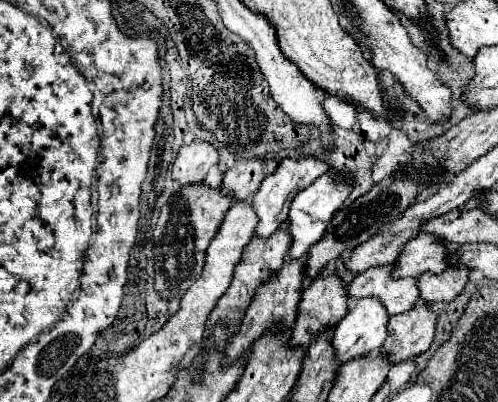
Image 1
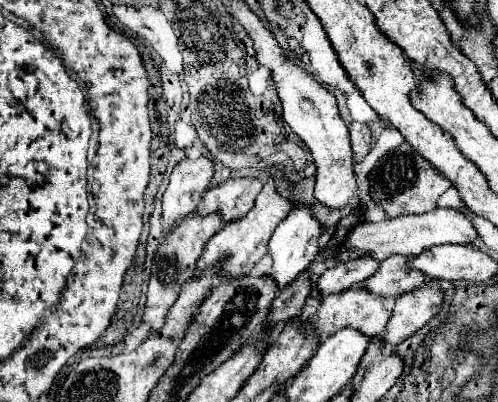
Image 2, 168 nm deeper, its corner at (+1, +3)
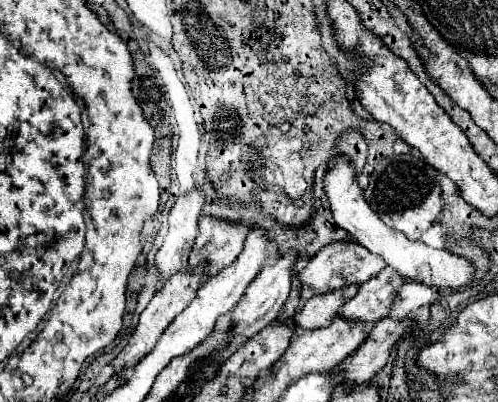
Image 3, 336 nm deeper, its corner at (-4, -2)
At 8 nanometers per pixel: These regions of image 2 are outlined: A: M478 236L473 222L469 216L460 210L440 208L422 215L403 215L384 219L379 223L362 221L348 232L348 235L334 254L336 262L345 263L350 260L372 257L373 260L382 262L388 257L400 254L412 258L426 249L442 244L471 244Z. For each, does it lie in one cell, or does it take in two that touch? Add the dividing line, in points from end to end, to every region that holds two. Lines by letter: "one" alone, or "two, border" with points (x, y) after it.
A: one

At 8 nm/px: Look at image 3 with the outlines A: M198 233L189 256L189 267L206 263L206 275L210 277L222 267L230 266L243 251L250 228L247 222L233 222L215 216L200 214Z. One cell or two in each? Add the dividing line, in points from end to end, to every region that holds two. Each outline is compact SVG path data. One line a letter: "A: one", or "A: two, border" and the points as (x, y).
A: one

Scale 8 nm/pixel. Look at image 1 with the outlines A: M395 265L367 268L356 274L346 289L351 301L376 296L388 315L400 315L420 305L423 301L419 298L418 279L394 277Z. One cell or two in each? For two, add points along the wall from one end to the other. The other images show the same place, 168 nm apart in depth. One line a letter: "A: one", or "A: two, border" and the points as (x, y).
A: one

